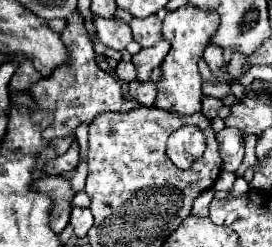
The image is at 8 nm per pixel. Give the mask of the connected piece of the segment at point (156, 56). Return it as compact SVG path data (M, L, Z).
M160 40L158 44L154 44L150 48L142 48L136 56L132 56L132 64L136 66L140 82L148 82L150 80L152 70L162 64L162 60L168 54L168 50L170 50L170 44L166 40Z

